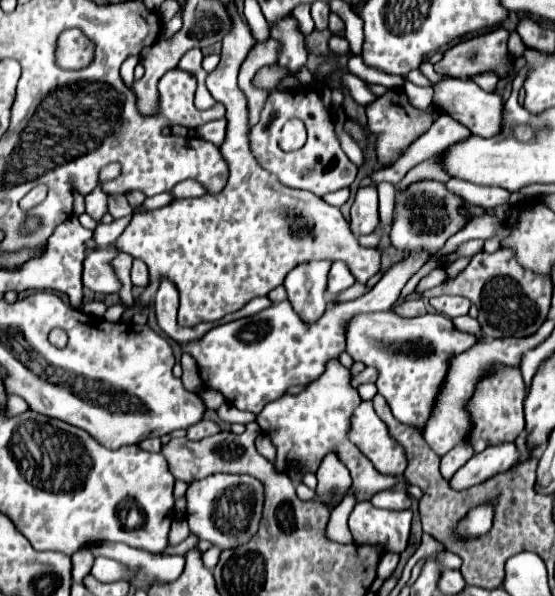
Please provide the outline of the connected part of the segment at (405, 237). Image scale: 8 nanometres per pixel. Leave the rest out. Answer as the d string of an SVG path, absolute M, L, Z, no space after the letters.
M421 180L417 184L409 184L409 188L397 190L395 194L395 216L393 216L393 226L389 232L389 242L397 250L413 252L417 248L427 250L429 254L439 252L445 242L465 228L469 222L467 214L461 214L461 208L465 208L465 200L447 190L445 182L437 180Z

